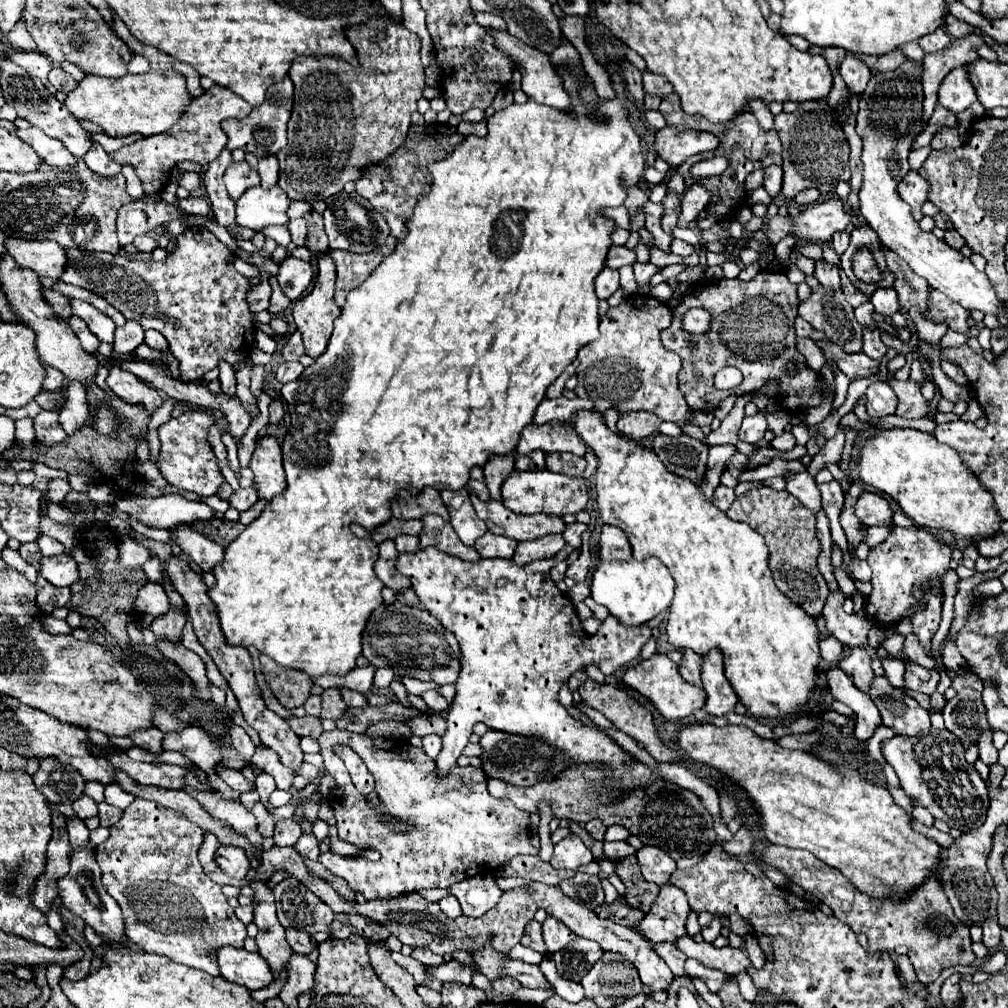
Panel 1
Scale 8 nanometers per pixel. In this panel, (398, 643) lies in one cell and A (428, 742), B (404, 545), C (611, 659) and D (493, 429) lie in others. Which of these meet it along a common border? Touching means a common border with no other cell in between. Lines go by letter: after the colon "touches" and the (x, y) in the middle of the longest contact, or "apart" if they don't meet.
A: apart
B: apart
C: touches (450, 633)
D: touches (364, 626)

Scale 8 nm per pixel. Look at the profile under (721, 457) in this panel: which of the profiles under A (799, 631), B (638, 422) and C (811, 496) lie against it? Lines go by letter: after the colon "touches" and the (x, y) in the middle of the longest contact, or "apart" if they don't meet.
A: touches (703, 493)
B: apart
C: apart

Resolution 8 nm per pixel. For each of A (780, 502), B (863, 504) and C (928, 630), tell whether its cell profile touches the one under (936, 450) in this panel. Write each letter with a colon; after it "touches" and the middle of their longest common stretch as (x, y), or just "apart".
A: apart
B: touches (877, 491)
C: touches (924, 528)

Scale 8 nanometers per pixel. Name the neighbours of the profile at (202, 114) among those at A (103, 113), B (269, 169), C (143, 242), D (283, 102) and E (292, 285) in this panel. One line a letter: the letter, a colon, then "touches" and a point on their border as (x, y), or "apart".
A: touches (172, 124)
B: apart
C: apart
D: touches (233, 118)
E: apart

